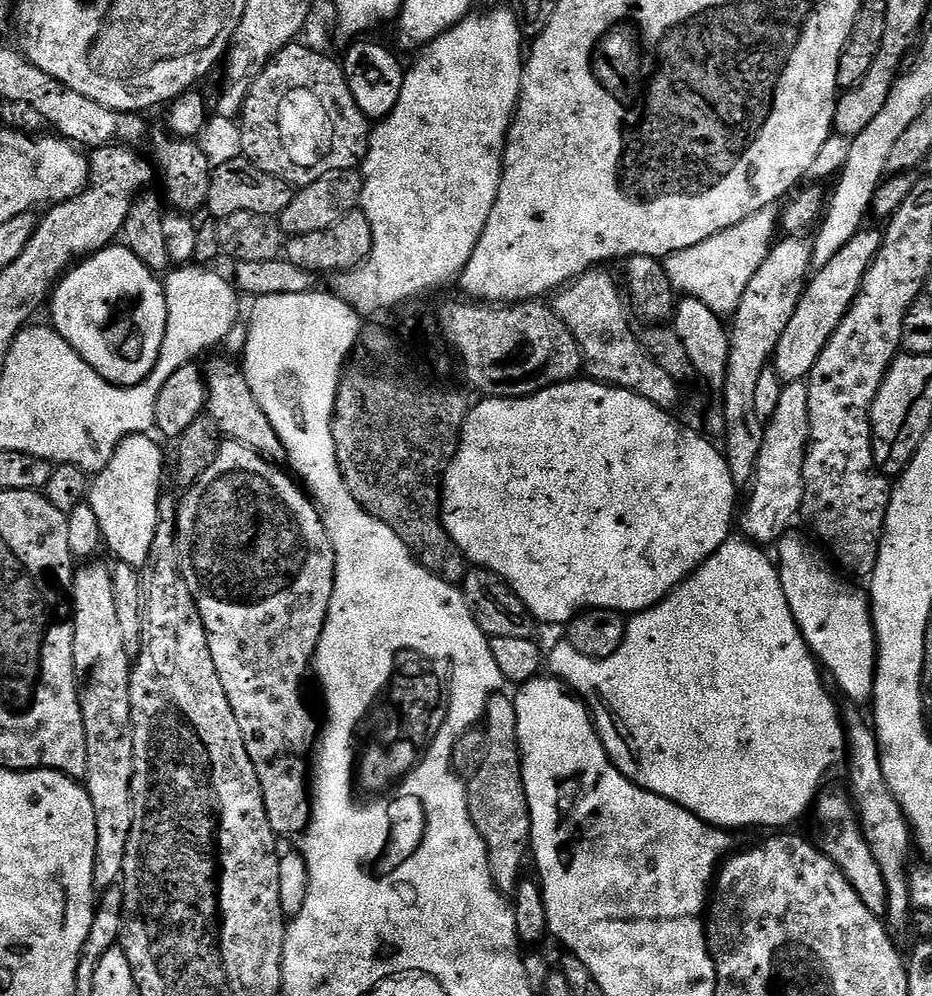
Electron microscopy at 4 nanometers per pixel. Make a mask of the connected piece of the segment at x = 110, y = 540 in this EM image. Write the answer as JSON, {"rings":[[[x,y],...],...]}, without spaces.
{"rings":[[[148,434],[127,436],[114,450],[114,458],[103,468],[95,473],[88,489],[87,503],[98,517],[100,534],[106,548],[116,555],[115,559],[122,564],[129,564],[137,570],[143,569],[150,558],[150,546],[154,546],[154,530],[158,530],[160,515],[158,506],[164,484],[164,452],[160,449],[159,439],[151,440]]]}

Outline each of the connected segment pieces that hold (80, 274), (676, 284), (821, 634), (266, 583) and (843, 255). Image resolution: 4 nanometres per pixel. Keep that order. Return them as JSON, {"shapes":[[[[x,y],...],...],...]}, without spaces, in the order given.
{"shapes":[[[[109,246],[100,252],[93,252],[91,256],[81,259],[79,263],[68,269],[63,276],[60,277],[60,283],[53,287],[50,293],[50,309],[52,308],[51,327],[55,328],[56,333],[62,338],[66,338],[66,342],[70,342],[70,346],[75,352],[88,363],[102,378],[106,378],[112,384],[116,384],[119,388],[132,388],[136,384],[140,384],[154,370],[154,366],[160,357],[162,350],[162,342],[166,338],[166,298],[164,297],[164,285],[161,277],[153,272],[151,268],[147,268],[135,254],[126,246]]],[[[779,207],[763,208],[758,214],[750,214],[750,218],[742,218],[738,226],[730,226],[706,238],[706,242],[698,242],[698,246],[690,246],[690,250],[678,250],[663,257],[662,263],[673,288],[685,297],[710,306],[714,313],[735,312],[738,302],[742,302],[742,294],[746,294],[746,286],[750,286],[750,278],[754,278],[758,266],[766,262],[778,236],[776,228],[778,232],[781,216]]],[[[796,531],[785,532],[774,548],[782,590],[786,590],[786,602],[790,602],[794,622],[798,622],[800,632],[821,669],[830,680],[832,675],[831,683],[836,683],[852,699],[849,701],[871,701],[876,690],[876,628],[872,625],[869,597],[865,589],[863,592],[839,580],[832,573],[833,565],[824,561],[825,553]]],[[[225,439],[221,443],[214,462],[187,489],[178,500],[176,510],[176,541],[180,562],[180,572],[184,576],[186,586],[190,586],[190,594],[196,600],[198,614],[202,614],[202,622],[206,626],[210,658],[214,658],[214,670],[218,670],[218,678],[222,682],[222,690],[226,690],[226,698],[230,702],[230,710],[234,710],[234,718],[238,718],[238,730],[242,730],[242,742],[250,754],[250,762],[254,762],[254,774],[258,774],[258,782],[262,786],[263,805],[266,806],[270,826],[279,837],[301,835],[311,820],[310,797],[310,753],[318,740],[318,720],[308,713],[304,705],[304,696],[300,687],[304,684],[304,675],[309,675],[314,664],[316,647],[322,638],[322,630],[326,622],[326,614],[330,610],[330,598],[334,594],[334,578],[336,577],[336,555],[334,546],[328,537],[324,519],[320,517],[320,509],[310,499],[309,493],[291,475],[280,469],[273,461],[259,456],[250,446],[242,446],[242,442]]],[[[862,230],[826,266],[815,269],[805,287],[802,298],[798,302],[798,310],[794,310],[794,318],[786,325],[782,339],[779,340],[774,357],[774,367],[785,384],[796,380],[807,381],[808,375],[814,370],[814,362],[822,354],[826,342],[838,330],[842,318],[850,310],[870,266],[880,249],[881,233]]]]}

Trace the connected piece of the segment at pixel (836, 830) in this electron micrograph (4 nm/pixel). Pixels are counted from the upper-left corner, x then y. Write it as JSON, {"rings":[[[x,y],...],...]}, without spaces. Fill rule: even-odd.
{"rings":[[[836,788],[826,792],[817,795],[814,801],[816,820],[820,823],[821,834],[824,835],[821,840],[818,840],[818,847],[821,852],[828,855],[830,862],[834,862],[834,866],[838,866],[838,870],[842,874],[846,874],[846,882],[850,882],[850,886],[854,886],[854,894],[858,894],[858,898],[862,898],[866,910],[870,910],[870,914],[875,916],[887,917],[886,881],[882,878],[882,870],[878,870],[878,862],[874,862],[874,850],[870,850],[864,837],[864,831],[857,823],[858,817],[853,801],[845,793],[844,797]]]}

